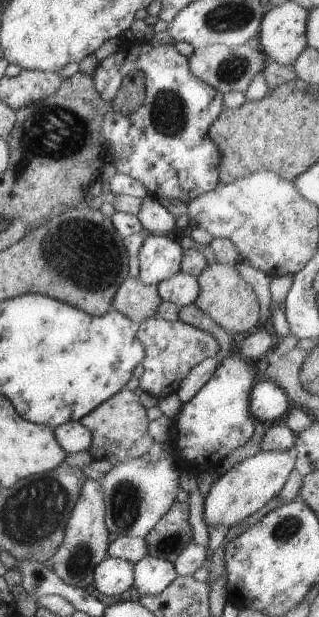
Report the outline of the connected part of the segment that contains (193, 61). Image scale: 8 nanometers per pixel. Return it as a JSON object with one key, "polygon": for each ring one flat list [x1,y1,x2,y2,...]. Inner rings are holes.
{"polygon":[[248,43,239,46,224,46,223,44,211,44,207,47,194,48,187,57,189,71,209,87,213,87,221,93,228,91,244,93,249,82,259,71,262,71,266,56,262,51,253,49]]}

